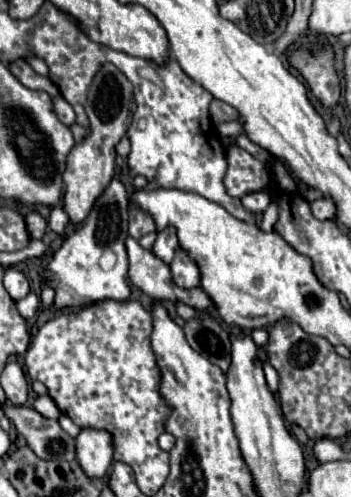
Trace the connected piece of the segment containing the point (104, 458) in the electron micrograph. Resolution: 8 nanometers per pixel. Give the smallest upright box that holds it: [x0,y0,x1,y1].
[76,429,112,479]

